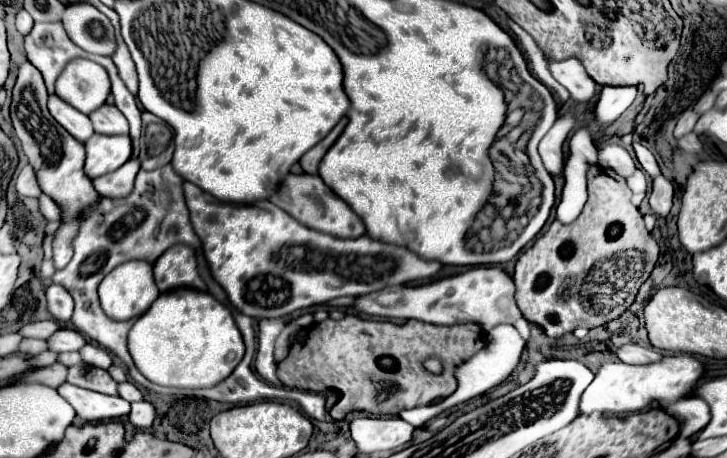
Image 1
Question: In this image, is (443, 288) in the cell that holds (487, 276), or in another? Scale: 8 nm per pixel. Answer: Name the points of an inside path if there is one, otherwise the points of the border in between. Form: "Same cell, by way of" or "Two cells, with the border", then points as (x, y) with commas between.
Same cell, by way of (465, 280)

